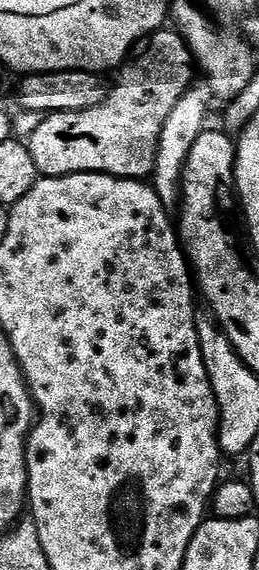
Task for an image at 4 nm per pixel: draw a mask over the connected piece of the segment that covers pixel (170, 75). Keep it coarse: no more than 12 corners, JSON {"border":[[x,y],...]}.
{"border":[[175,30],[153,32],[100,103],[45,115],[41,177],[151,177],[193,83]]}

